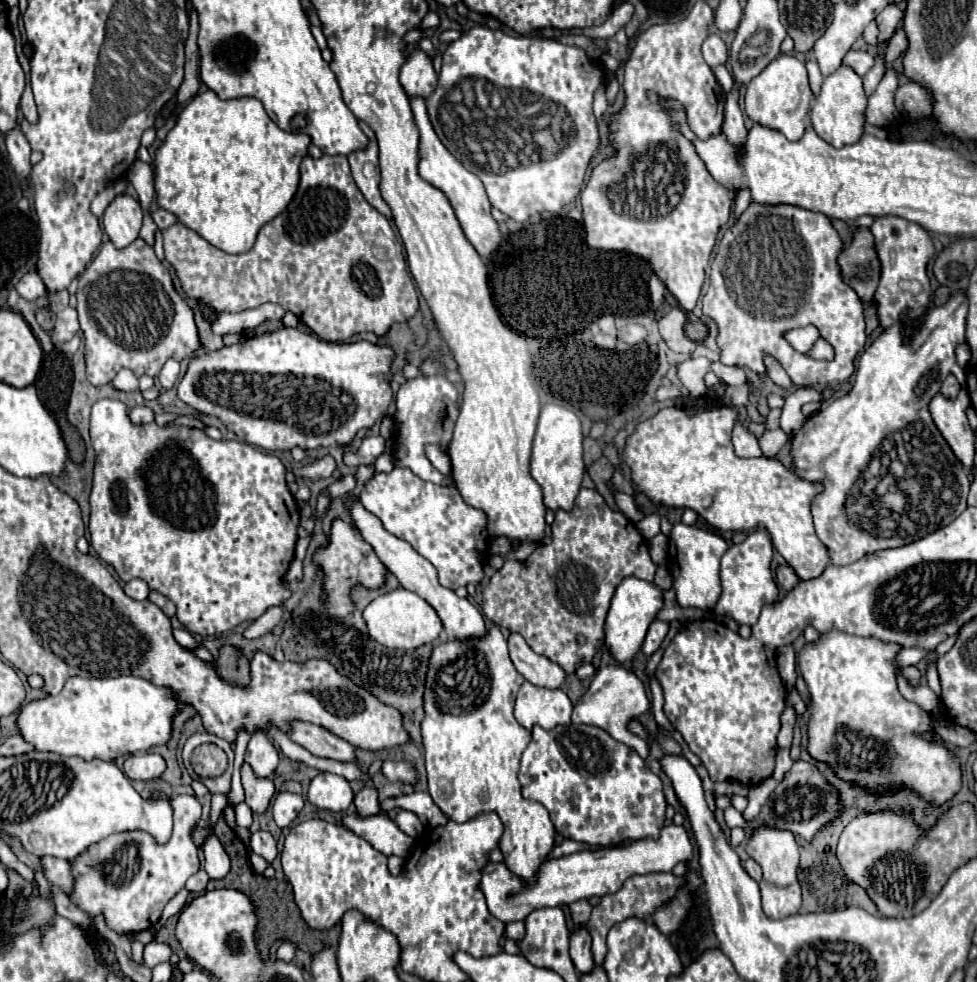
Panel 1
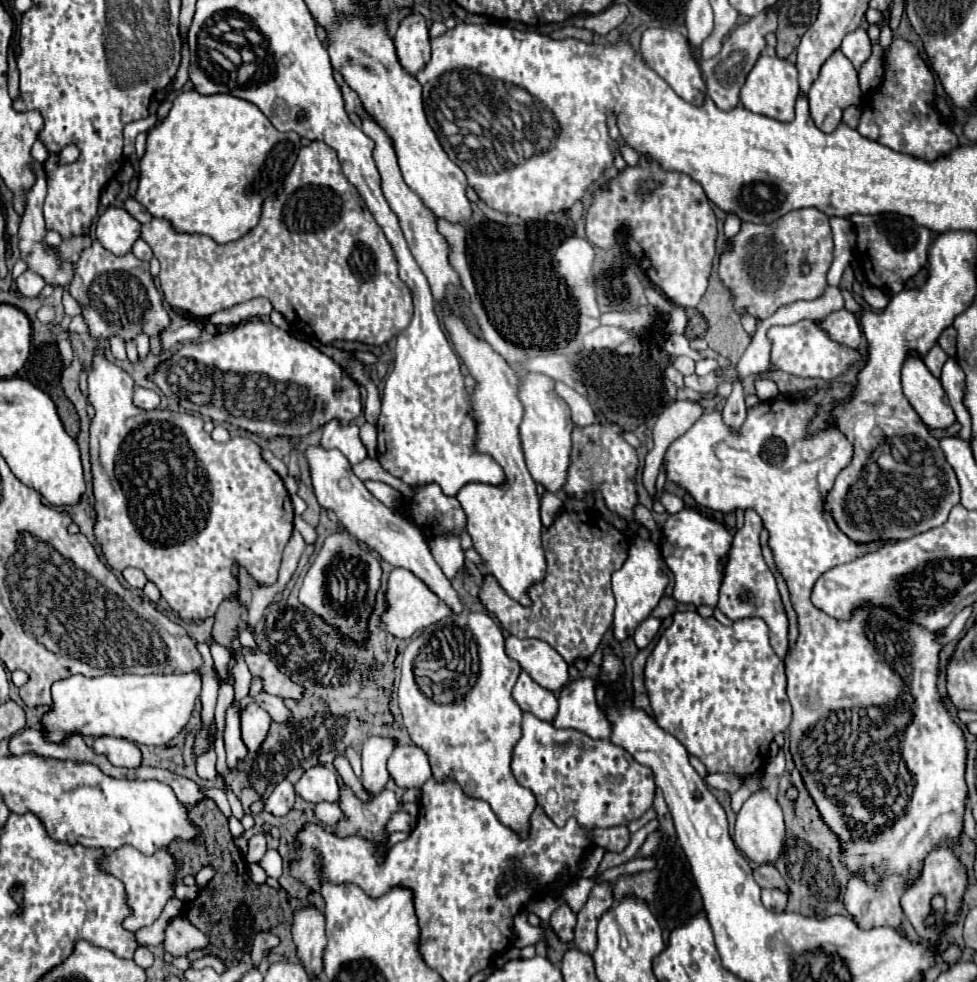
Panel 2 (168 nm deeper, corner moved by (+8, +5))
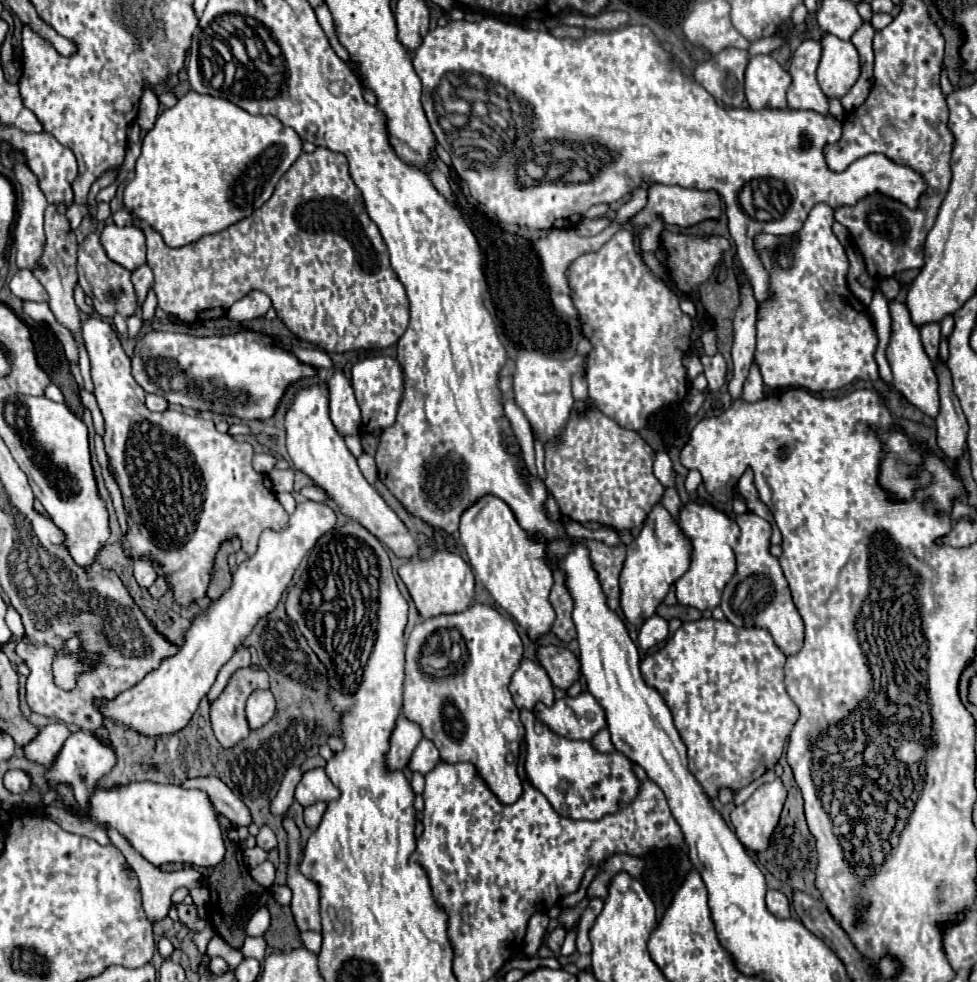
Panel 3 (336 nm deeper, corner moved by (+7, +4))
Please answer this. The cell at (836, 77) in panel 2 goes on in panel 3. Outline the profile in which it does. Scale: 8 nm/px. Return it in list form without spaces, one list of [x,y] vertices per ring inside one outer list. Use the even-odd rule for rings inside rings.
[[[824,34],[820,44],[822,44],[822,58],[818,64],[818,84],[826,96],[842,98],[860,76],[860,54],[852,42],[844,42],[834,34]]]

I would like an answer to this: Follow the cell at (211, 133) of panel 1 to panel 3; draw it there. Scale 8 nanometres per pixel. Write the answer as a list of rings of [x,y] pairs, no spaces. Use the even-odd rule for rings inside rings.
[[[190,90],[190,92],[188,92],[186,96],[182,96],[172,108],[168,108],[168,110],[164,110],[164,112],[160,114],[158,120],[156,120],[156,124],[154,124],[154,128],[148,130],[148,134],[144,136],[144,140],[142,140],[142,154],[140,154],[140,158],[136,160],[134,178],[132,178],[132,180],[128,182],[128,186],[124,188],[122,204],[124,204],[124,208],[126,208],[130,214],[134,214],[136,218],[140,218],[140,220],[146,222],[148,226],[152,226],[152,228],[164,238],[164,242],[166,242],[170,248],[180,248],[180,246],[186,246],[186,244],[192,244],[192,242],[200,240],[202,236],[222,232],[224,228],[228,228],[228,226],[240,222],[242,218],[250,216],[256,208],[260,208],[260,206],[272,196],[272,192],[274,192],[278,180],[288,172],[288,168],[296,162],[296,158],[298,158],[300,154],[302,154],[302,140],[298,138],[298,134],[296,134],[292,128],[280,124],[278,118],[274,118],[274,116],[252,116],[252,114],[248,114],[246,110],[238,108],[236,104],[232,104],[232,102],[228,102],[228,100],[224,100],[224,98],[204,96],[204,94],[198,94],[198,92]]]

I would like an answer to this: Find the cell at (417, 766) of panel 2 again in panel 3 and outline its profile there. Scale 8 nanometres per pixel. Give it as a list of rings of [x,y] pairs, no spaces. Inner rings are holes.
[[[422,738],[420,744],[416,746],[416,750],[414,750],[408,766],[410,766],[412,772],[428,774],[438,762],[440,762],[440,752],[438,752],[438,748],[432,744],[432,740]]]

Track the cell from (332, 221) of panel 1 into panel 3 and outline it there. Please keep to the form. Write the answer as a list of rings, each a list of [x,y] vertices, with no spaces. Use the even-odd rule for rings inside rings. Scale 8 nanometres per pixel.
[[[316,148],[312,154],[302,152],[300,158],[292,164],[292,168],[280,178],[272,198],[260,206],[258,210],[252,212],[252,216],[232,224],[230,228],[218,232],[218,234],[210,234],[210,236],[202,236],[196,244],[188,244],[182,248],[170,248],[162,242],[162,236],[152,230],[152,228],[144,228],[146,234],[146,244],[148,244],[148,266],[154,272],[154,292],[158,298],[158,306],[166,312],[166,314],[174,314],[176,318],[180,318],[182,322],[198,322],[198,320],[214,320],[214,318],[222,318],[226,316],[228,308],[244,298],[248,292],[252,290],[260,290],[264,294],[270,296],[272,306],[276,310],[276,316],[284,322],[284,326],[294,332],[298,338],[308,340],[316,346],[320,346],[326,352],[348,352],[348,350],[382,350],[388,348],[392,344],[398,342],[398,338],[406,332],[408,320],[410,320],[410,310],[408,310],[408,300],[406,300],[406,290],[404,284],[398,280],[396,272],[390,266],[390,258],[388,258],[388,248],[380,236],[378,226],[370,220],[366,208],[364,208],[364,200],[360,190],[356,188],[356,184],[350,178],[348,172],[348,160],[344,154],[332,152],[328,148]]]

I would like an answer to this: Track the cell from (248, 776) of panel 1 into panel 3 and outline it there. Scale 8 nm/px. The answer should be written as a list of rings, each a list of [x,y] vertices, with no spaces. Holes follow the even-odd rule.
[[[246,666],[232,674],[222,694],[210,704],[212,730],[222,746],[234,746],[249,735],[245,705],[250,692],[258,688],[268,688],[268,674]]]

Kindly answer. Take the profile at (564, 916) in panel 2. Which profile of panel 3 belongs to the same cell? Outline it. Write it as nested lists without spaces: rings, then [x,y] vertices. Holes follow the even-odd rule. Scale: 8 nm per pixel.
[[[554,928],[554,930],[546,936],[544,946],[550,948],[554,954],[558,954],[558,952],[560,952],[560,946],[562,946],[562,942],[564,942],[564,936],[566,936],[566,930],[564,930],[564,928]]]

